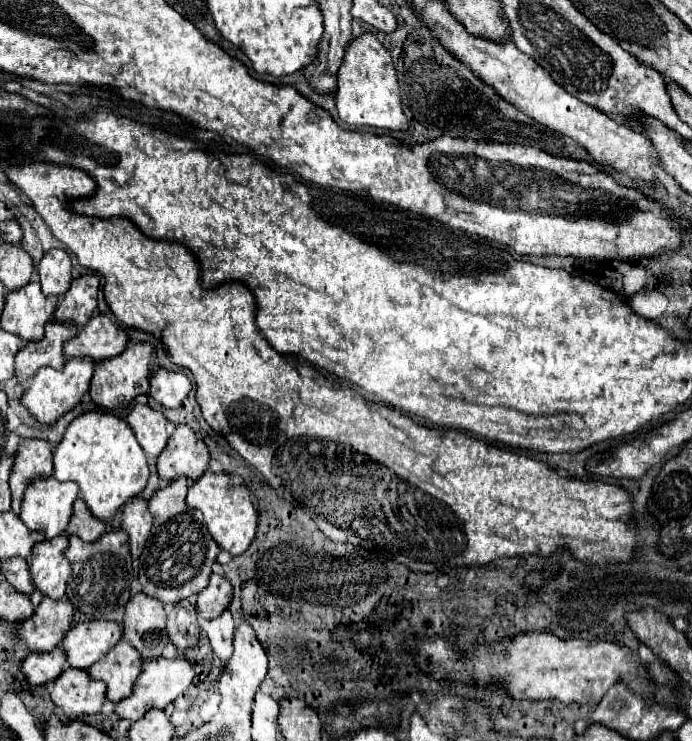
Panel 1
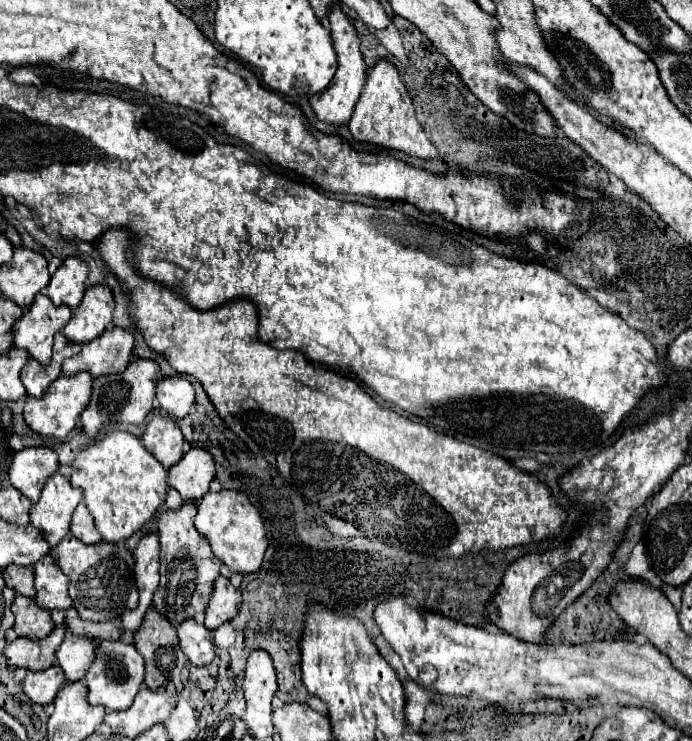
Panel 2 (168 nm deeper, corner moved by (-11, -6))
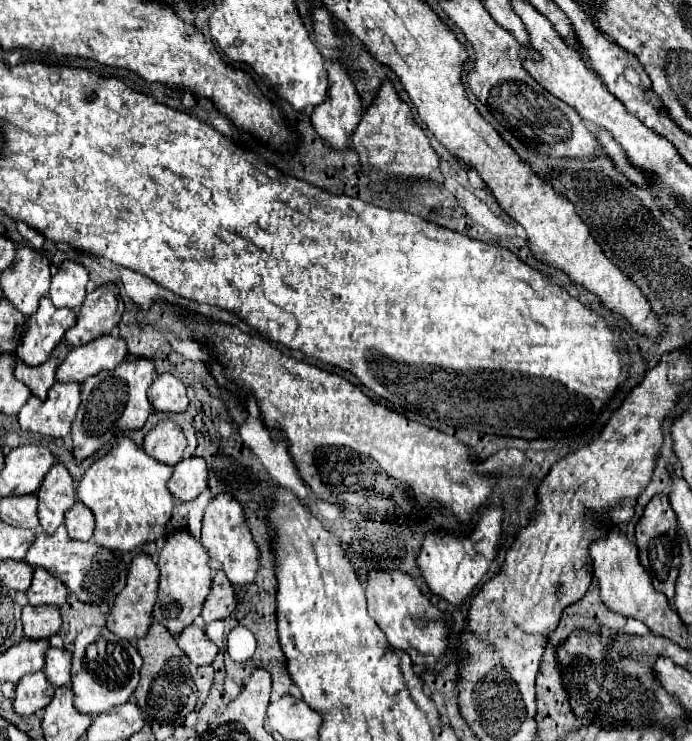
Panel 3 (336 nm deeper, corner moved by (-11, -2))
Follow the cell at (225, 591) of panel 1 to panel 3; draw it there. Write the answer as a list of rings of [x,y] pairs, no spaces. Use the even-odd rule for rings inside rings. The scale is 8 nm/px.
[[[222,570],[216,572],[214,582],[212,582],[212,592],[204,602],[202,608],[202,618],[204,622],[214,622],[214,620],[224,620],[232,614],[232,610],[236,608],[238,600],[234,594],[234,588],[230,584],[230,580],[226,578],[226,574]]]

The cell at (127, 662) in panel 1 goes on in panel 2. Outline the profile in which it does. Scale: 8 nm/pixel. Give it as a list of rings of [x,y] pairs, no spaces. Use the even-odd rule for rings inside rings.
[[[100,640],[98,642],[94,662],[86,672],[86,686],[88,686],[86,698],[92,706],[104,706],[106,710],[126,710],[132,704],[134,696],[138,694],[142,682],[144,682],[144,658],[136,652],[132,644],[124,644],[122,640]]]

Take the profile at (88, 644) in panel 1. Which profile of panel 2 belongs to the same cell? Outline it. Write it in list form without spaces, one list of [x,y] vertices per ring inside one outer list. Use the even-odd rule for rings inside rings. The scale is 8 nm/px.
[[[66,636],[56,650],[56,662],[64,670],[66,682],[84,680],[88,664],[92,664],[92,652],[96,642],[82,636]]]

